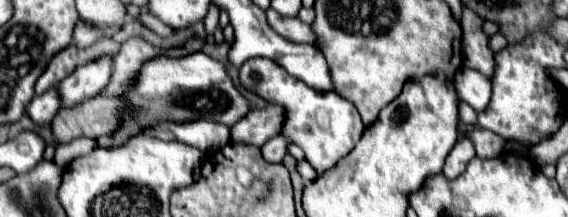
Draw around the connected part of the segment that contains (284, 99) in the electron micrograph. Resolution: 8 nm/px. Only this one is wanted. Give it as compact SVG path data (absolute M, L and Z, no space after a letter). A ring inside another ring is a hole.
M257 57L257 59L245 61L239 77L249 91L261 95L269 103L277 103L285 107L287 119L281 133L305 151L307 161L313 165L313 169L319 175L333 169L337 161L345 157L363 135L363 123L355 105L351 105L337 93L321 93L307 87L303 81L291 77L283 67L279 67L277 63L269 59ZM255 73L259 75L259 85L255 85L255 79L253 79Z

